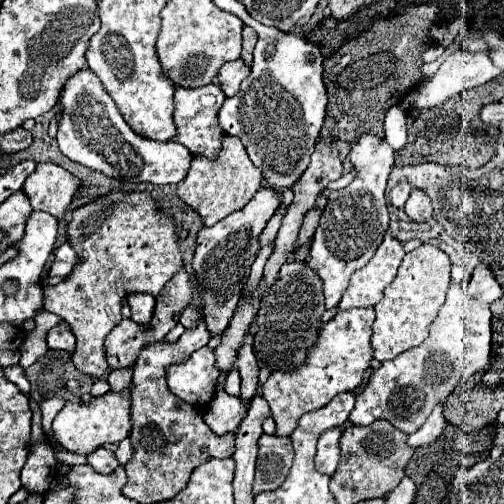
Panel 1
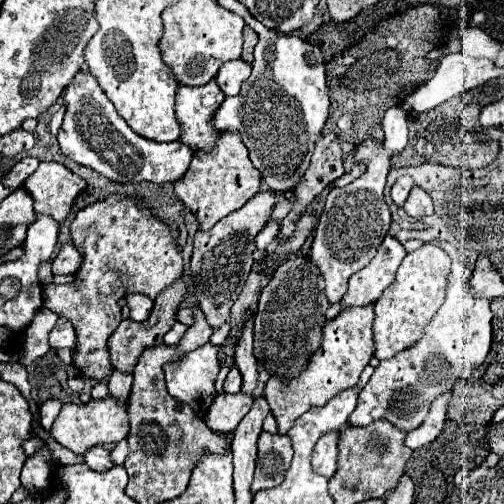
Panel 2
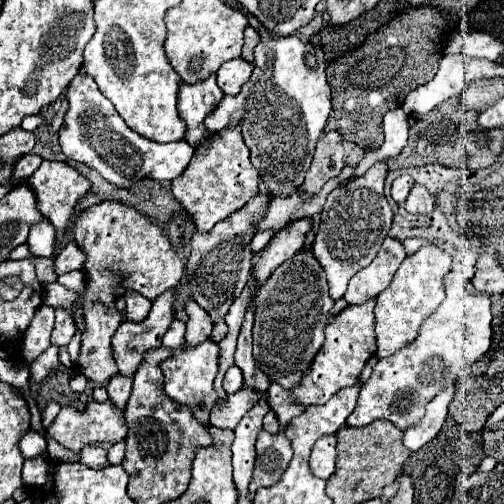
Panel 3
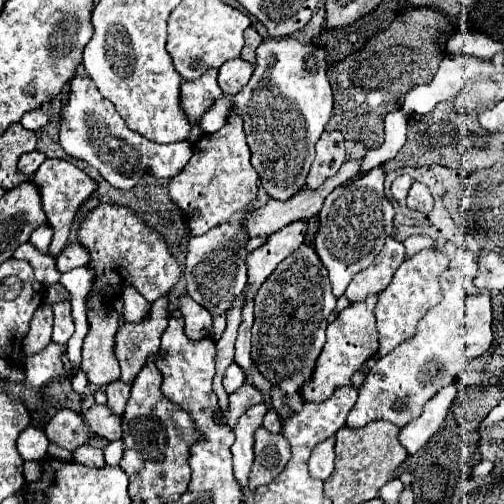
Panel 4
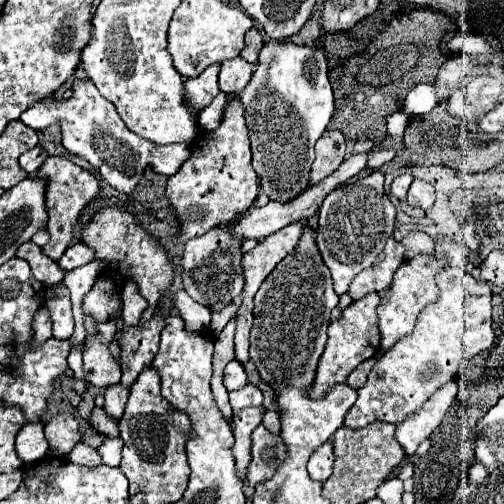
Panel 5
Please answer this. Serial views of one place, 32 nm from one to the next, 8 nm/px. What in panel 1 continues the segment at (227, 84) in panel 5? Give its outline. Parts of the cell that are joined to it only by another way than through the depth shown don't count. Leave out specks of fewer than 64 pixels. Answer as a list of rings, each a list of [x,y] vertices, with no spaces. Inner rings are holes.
[[[236,60],[236,62],[228,62],[220,68],[218,72],[218,82],[220,88],[226,96],[234,96],[240,90],[240,82],[250,74],[250,66],[244,64],[244,60]]]

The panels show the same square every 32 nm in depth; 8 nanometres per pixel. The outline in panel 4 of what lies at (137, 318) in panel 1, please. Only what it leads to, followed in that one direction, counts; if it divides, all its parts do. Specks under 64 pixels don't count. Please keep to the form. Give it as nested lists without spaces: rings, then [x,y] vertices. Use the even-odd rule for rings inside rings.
[[[128,286],[122,292],[122,300],[124,300],[124,312],[122,312],[124,318],[144,318],[150,308],[148,300],[140,292],[136,292],[136,288],[132,286]]]

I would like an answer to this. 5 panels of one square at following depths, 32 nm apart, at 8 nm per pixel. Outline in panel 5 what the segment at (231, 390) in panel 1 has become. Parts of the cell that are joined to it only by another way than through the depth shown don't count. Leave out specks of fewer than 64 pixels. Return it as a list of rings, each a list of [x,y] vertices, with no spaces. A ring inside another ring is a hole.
[[[234,358],[232,362],[228,362],[226,370],[224,370],[224,386],[226,390],[240,390],[248,384],[248,374],[246,374],[246,368]]]

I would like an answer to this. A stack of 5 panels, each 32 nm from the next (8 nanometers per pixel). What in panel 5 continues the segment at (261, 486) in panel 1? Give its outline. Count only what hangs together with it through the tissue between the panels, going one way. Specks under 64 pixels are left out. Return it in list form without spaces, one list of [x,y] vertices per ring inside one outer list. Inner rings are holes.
[[[264,424],[252,432],[252,462],[248,466],[248,484],[254,488],[258,482],[264,482],[274,476],[280,462],[286,458],[284,444],[280,436],[270,434]]]

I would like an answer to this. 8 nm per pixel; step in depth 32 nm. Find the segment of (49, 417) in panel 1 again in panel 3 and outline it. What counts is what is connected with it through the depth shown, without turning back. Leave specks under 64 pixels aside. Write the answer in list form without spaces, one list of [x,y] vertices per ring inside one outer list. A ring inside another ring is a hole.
[[[50,402],[46,408],[44,408],[44,412],[42,412],[42,426],[44,428],[48,428],[50,426],[50,422],[56,418],[56,414],[60,412],[60,404],[56,404],[56,402]]]

